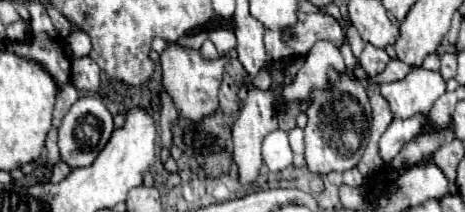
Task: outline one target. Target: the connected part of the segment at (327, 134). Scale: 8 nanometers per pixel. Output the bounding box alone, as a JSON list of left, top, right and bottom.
[305,74,371,174]

